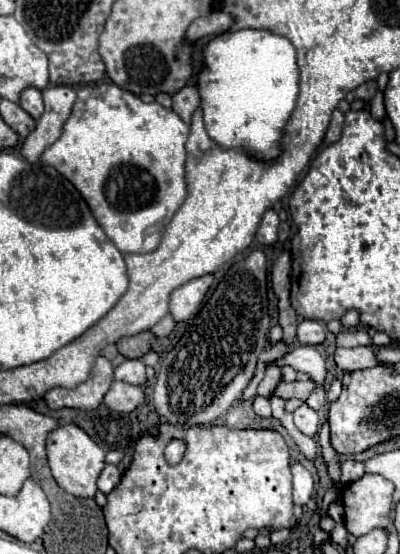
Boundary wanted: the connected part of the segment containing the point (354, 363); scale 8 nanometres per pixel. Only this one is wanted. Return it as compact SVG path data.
M338 347L334 351L334 361L342 371L356 371L356 369L368 369L380 365L370 347L354 347L354 349Z

